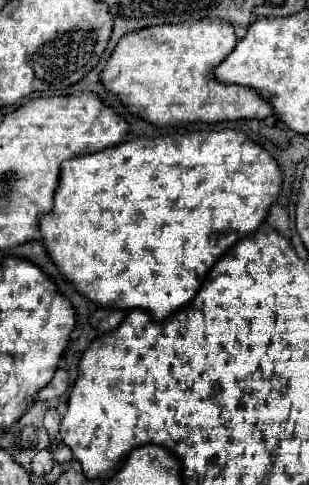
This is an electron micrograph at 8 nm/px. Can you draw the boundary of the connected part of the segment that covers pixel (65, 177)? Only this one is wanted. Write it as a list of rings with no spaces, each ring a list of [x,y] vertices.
[[[204,130],[204,132],[176,134],[176,136],[132,138],[118,146],[106,148],[102,152],[72,158],[62,164],[60,178],[58,178],[58,190],[54,192],[54,208],[48,214],[40,214],[40,218],[38,218],[42,244],[46,246],[46,252],[50,256],[50,260],[56,264],[62,278],[66,282],[70,282],[76,292],[80,292],[84,298],[88,298],[96,306],[112,308],[112,310],[140,308],[140,310],[146,310],[154,322],[160,322],[162,318],[166,318],[166,314],[174,314],[174,310],[180,310],[182,306],[186,306],[186,302],[192,302],[192,298],[200,290],[202,280],[208,274],[210,266],[214,266],[214,262],[238,238],[250,234],[252,230],[258,228],[258,224],[264,222],[264,218],[268,216],[268,208],[278,198],[280,184],[282,184],[282,170],[276,164],[276,160],[262,146],[250,142],[244,136],[244,132],[238,132],[238,130]]]

